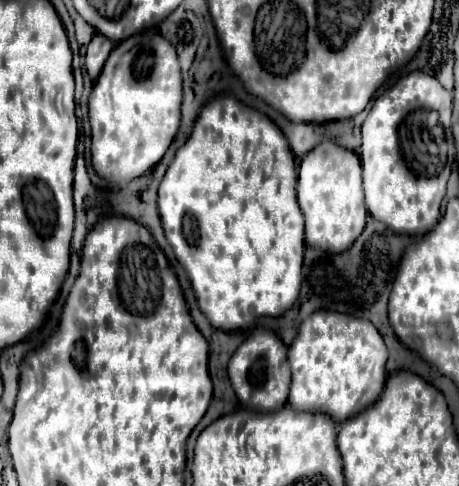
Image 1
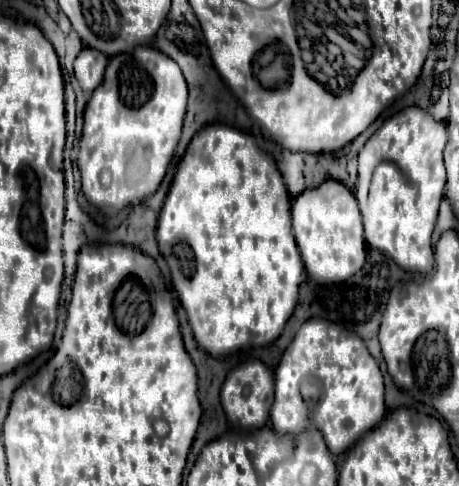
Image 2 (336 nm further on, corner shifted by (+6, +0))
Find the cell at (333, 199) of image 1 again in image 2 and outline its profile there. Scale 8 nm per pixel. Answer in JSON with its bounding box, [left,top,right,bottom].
[292,180,366,286]

